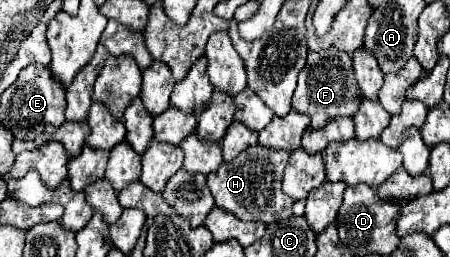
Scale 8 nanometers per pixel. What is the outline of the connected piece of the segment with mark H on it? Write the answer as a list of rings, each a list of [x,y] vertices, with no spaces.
[[[265,146],[247,148],[233,162],[223,162],[217,172],[207,176],[207,186],[215,198],[215,204],[243,222],[265,222],[287,220],[293,212],[293,200],[283,194],[281,180],[283,170],[289,160],[289,152],[277,152]]]

